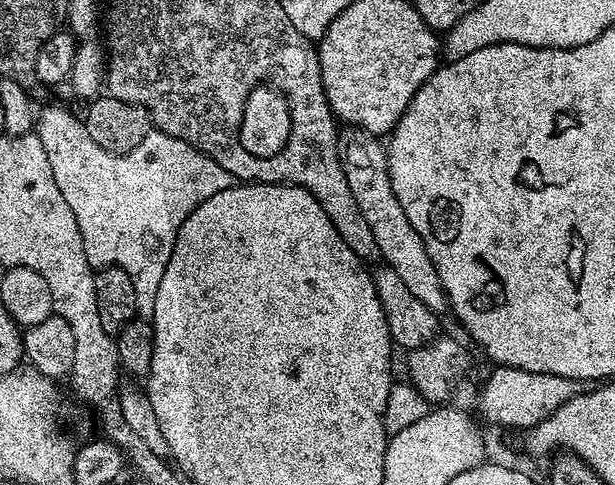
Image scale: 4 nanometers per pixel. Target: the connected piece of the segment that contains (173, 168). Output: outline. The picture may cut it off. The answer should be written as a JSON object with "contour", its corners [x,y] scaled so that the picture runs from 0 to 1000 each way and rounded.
{"contour":[[[91,214],[63,225],[55,270],[81,326],[88,375],[94,375],[94,392],[101,392],[101,408],[107,408],[107,425],[114,425],[117,435],[133,526],[151,555],[185,551],[205,557],[205,565],[211,565],[211,581],[218,581],[226,649],[246,656],[257,581],[263,581],[263,565],[270,565],[270,540],[276,540],[296,458],[302,458],[302,449],[309,449],[312,435],[328,425],[335,408],[348,408],[354,392],[377,386],[380,365],[361,351],[361,342],[354,342],[354,334],[348,334],[348,326],[333,313],[324,313],[315,301],[252,268],[241,272],[237,285],[231,285],[231,293],[224,293],[224,301],[218,301],[218,309],[203,322],[179,318],[179,309],[166,309],[166,301],[159,301],[159,293],[140,276],[128,245],[104,247],[104,231]]]}

